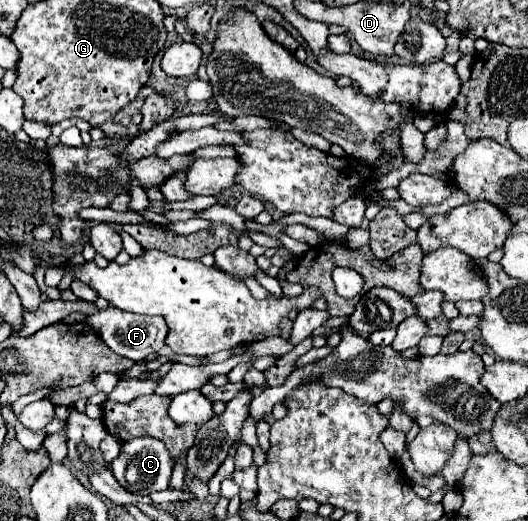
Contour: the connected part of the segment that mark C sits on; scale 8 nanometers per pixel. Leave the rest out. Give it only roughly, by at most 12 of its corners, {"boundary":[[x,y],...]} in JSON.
{"boundary":[[150,436],[124,442],[112,472],[142,496],[170,488],[174,460]]}

